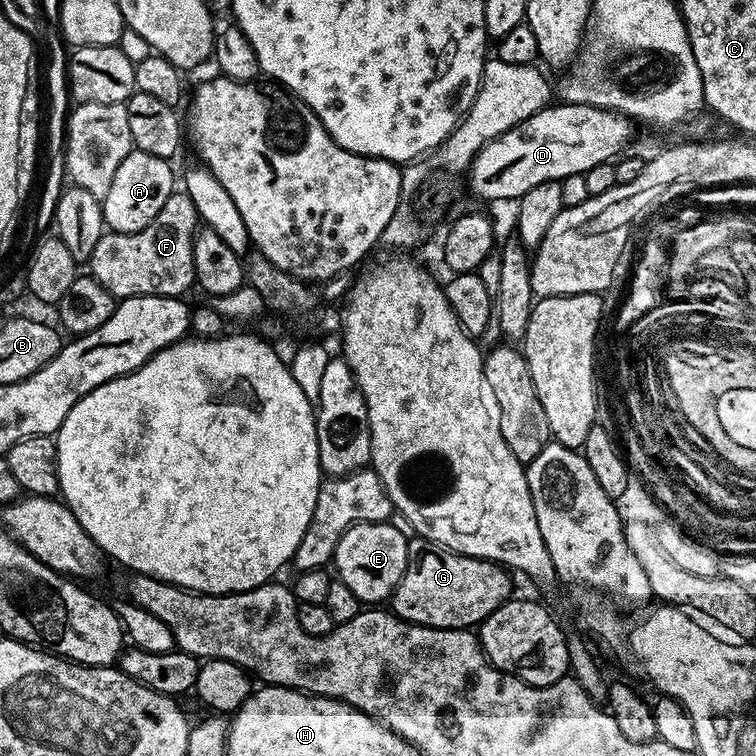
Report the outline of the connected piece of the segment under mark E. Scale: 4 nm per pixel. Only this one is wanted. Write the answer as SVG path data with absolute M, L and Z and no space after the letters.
M392 522L383 524L355 524L342 538L336 547L334 557L335 575L358 598L368 606L376 606L379 600L387 601L395 592L398 582L408 565L409 537L403 536Z

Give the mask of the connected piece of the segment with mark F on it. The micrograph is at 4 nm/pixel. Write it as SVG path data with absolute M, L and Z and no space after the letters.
M173 191L170 198L166 198L166 206L158 210L158 214L142 230L137 232L105 231L102 238L98 238L98 246L94 246L94 254L86 261L90 275L115 298L125 296L175 296L183 297L184 291L193 287L194 274L194 238L198 231L198 217L196 207L187 192Z

